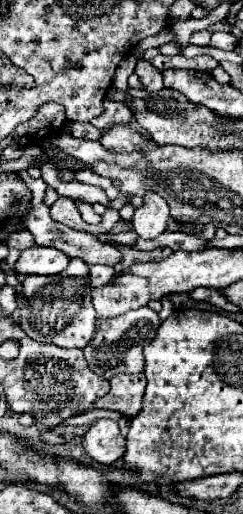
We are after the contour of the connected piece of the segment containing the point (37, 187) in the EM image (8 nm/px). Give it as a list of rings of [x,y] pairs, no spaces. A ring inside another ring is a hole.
[[[19,172],[23,176],[23,182],[27,184],[27,188],[31,190],[33,194],[33,212],[29,214],[25,226],[27,230],[33,234],[35,238],[35,244],[37,246],[51,246],[51,248],[57,248],[61,252],[65,252],[69,258],[83,258],[87,264],[105,264],[105,266],[115,266],[119,260],[121,260],[121,252],[113,246],[113,244],[107,244],[107,242],[99,242],[93,234],[89,232],[79,232],[79,230],[73,230],[65,224],[59,224],[55,222],[51,216],[49,216],[49,208],[43,204],[43,196],[45,196],[45,188],[47,184],[39,178],[39,180],[33,180],[29,178],[27,172]]]

